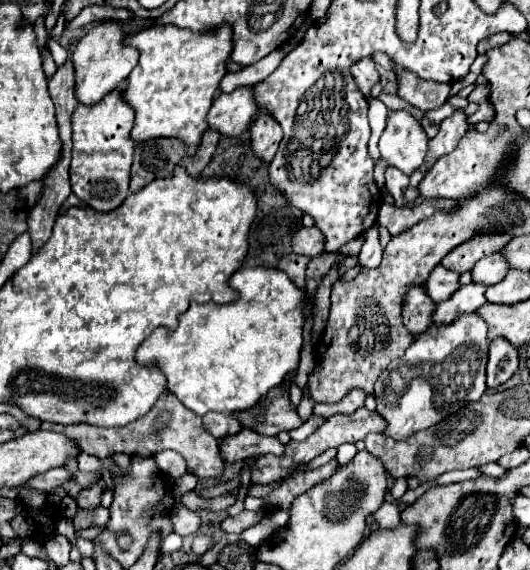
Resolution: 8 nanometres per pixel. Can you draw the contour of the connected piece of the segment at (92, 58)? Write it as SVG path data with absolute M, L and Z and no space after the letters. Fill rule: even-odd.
M104 20L96 24L76 46L72 54L76 66L76 98L82 104L96 104L104 94L120 86L136 66L136 48L124 44L124 32L120 20Z

